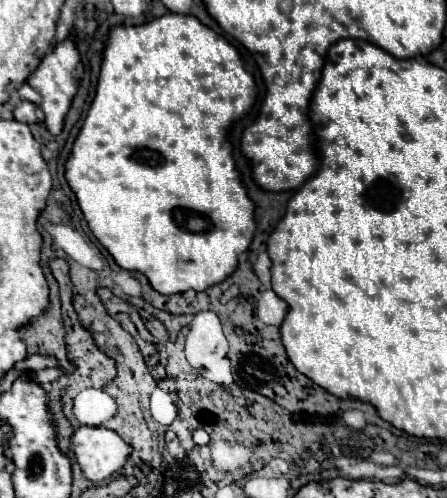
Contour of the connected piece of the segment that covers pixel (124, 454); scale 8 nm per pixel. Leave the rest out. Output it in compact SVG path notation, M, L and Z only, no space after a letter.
M81 426L73 434L73 452L83 474L93 482L101 482L123 470L133 448L109 428Z

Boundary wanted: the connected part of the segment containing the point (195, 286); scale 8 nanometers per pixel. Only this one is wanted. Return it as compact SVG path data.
M165 14L161 18L155 18L149 24L141 26L117 26L109 32L107 48L103 52L103 64L97 84L95 100L87 112L85 124L73 144L73 152L65 166L65 178L69 186L73 188L77 202L83 210L83 216L93 232L93 236L107 248L107 252L115 258L115 262L131 272L141 272L149 278L151 286L159 294L177 294L185 290L207 290L209 286L221 284L231 272L235 272L239 254L243 254L253 240L255 234L255 204L247 194L247 188L241 182L241 174L235 166L233 158L233 146L227 140L227 134L239 118L243 118L257 100L257 84L255 78L245 70L243 60L237 52L237 48L225 40L223 36L215 34L211 28L201 24L191 14Z

